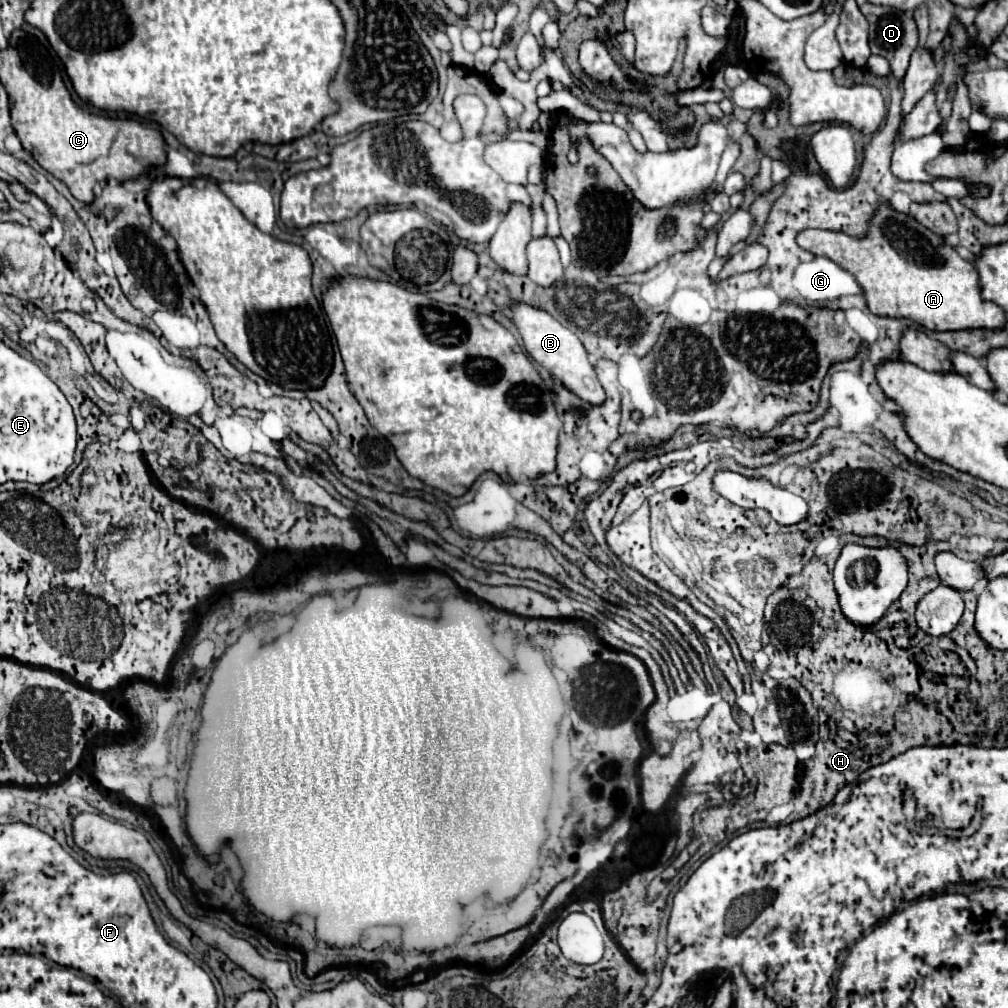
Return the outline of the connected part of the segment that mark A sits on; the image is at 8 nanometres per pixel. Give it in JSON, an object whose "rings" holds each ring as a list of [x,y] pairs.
{"rings":[[[882,201],[878,211],[868,223],[868,231],[864,237],[850,237],[844,231],[826,231],[826,229],[804,229],[798,233],[796,243],[814,253],[828,257],[838,263],[842,269],[852,273],[858,285],[864,291],[868,309],[874,315],[884,317],[906,317],[930,331],[956,331],[956,329],[1000,329],[1004,325],[1006,313],[992,301],[980,299],[978,275],[970,261],[964,261],[940,235],[918,223],[914,217],[896,211],[888,201]]]}

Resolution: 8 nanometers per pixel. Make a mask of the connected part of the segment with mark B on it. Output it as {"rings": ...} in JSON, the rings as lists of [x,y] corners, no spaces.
{"rings":[[[514,301],[510,305],[510,313],[512,313],[512,323],[518,329],[528,355],[536,363],[546,367],[556,379],[560,379],[564,383],[566,389],[570,389],[580,399],[590,401],[590,403],[602,403],[604,401],[604,391],[602,391],[600,381],[596,379],[592,363],[588,361],[588,353],[582,347],[580,339],[568,327],[564,327],[560,321],[556,321],[544,309],[532,307],[532,305],[524,303],[524,301]]]}

